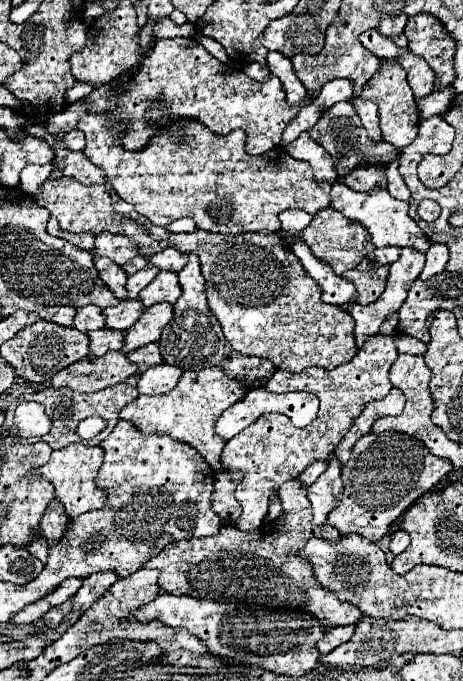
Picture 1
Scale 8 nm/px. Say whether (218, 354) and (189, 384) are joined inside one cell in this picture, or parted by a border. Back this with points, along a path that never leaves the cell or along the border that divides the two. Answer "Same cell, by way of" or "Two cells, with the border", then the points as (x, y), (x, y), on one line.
Two cells, with the border (183, 372), (189, 370), (199, 371), (216, 366), (222, 369), (224, 373), (241, 378), (244, 385), (247, 385), (249, 388)

